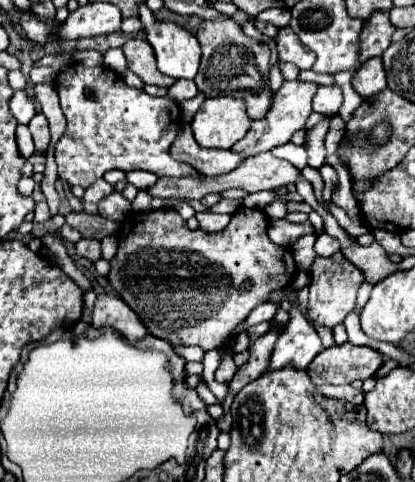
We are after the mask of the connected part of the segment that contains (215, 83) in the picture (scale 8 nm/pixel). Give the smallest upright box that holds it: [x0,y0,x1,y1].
[194,20,274,120]

